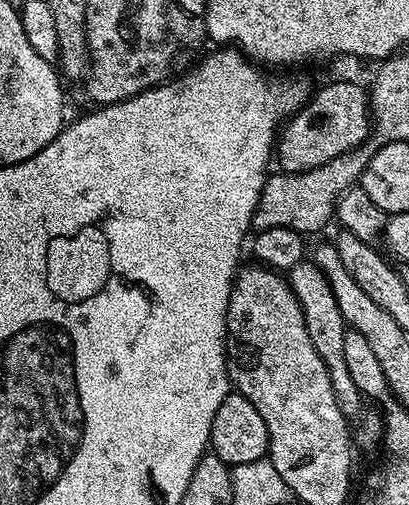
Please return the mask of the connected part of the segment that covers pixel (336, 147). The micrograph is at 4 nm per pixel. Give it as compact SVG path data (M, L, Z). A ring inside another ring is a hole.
M337 80L334 84L325 84L314 91L306 100L305 105L289 117L287 123L280 129L275 141L275 164L283 172L306 172L315 170L315 166L323 166L337 158L339 154L351 152L369 139L371 131L371 113L369 97L366 89L352 84L349 80Z

